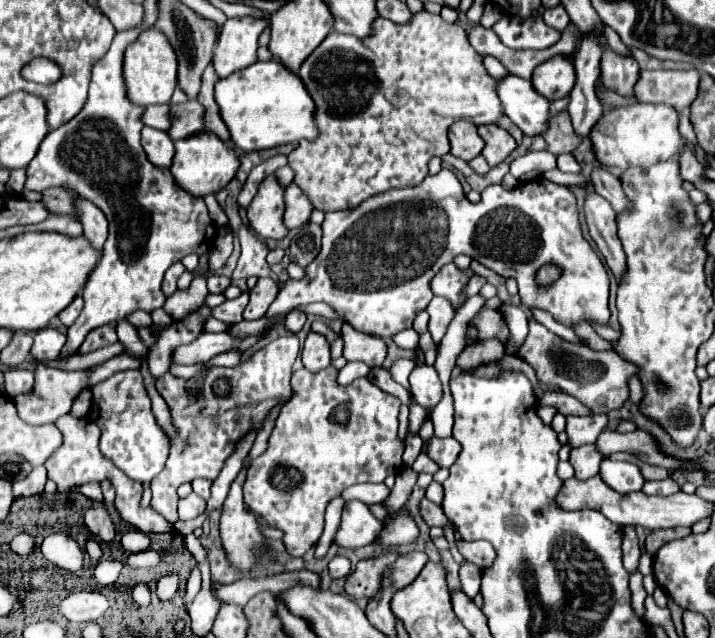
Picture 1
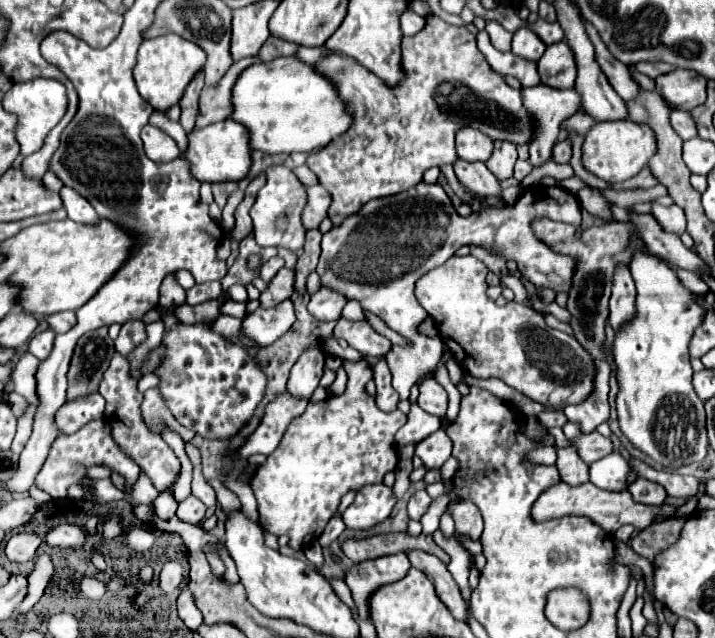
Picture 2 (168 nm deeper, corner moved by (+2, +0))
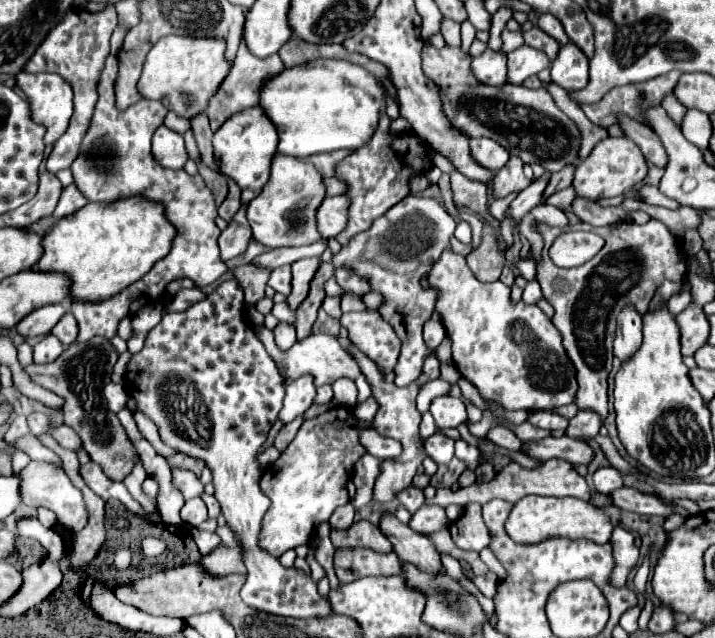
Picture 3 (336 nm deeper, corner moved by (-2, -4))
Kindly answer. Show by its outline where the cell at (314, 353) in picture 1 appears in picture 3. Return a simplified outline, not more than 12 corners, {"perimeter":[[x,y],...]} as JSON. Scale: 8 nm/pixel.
{"perimeter":[[311,374],[287,384],[281,422],[291,422],[315,400]]}

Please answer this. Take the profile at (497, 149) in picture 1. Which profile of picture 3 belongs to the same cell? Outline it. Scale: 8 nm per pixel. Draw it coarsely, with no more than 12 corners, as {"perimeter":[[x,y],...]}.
{"perimeter":[[511,154],[509,162],[493,178],[493,192],[503,198],[523,190],[523,162]]}

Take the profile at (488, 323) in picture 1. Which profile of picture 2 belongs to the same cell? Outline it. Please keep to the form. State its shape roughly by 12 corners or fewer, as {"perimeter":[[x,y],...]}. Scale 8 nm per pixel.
{"perimeter":[[453,256],[415,296],[475,378],[553,408],[595,364],[529,306],[497,306],[487,268]]}

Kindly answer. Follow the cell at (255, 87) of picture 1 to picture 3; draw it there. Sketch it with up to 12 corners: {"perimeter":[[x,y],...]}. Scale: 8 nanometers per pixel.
{"perimeter":[[347,60],[261,82],[277,152],[357,150],[385,88]]}

